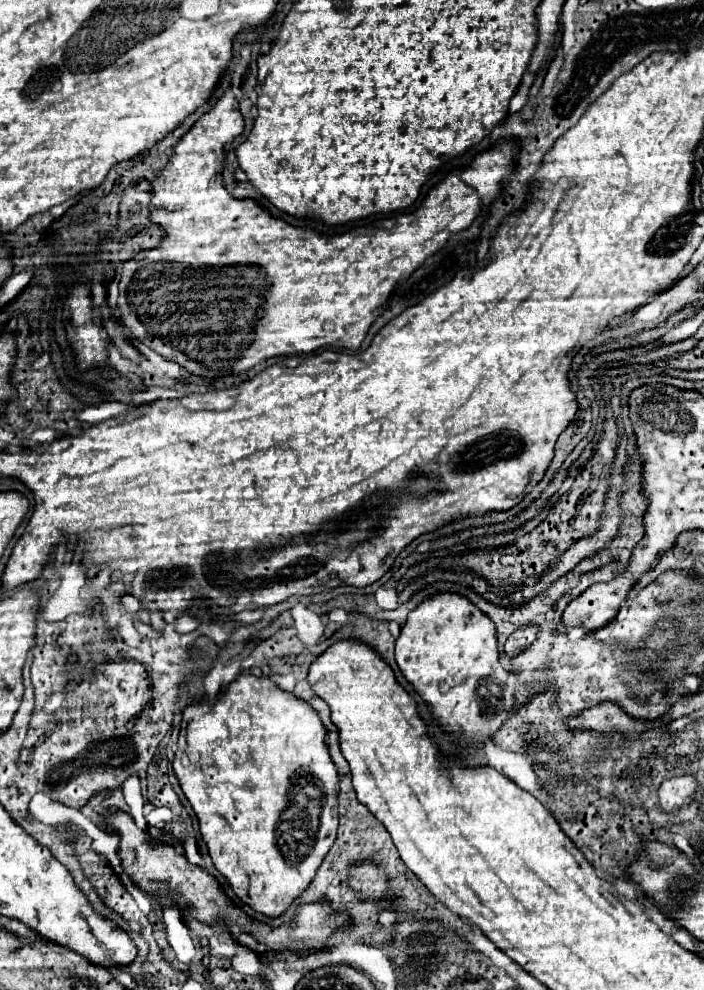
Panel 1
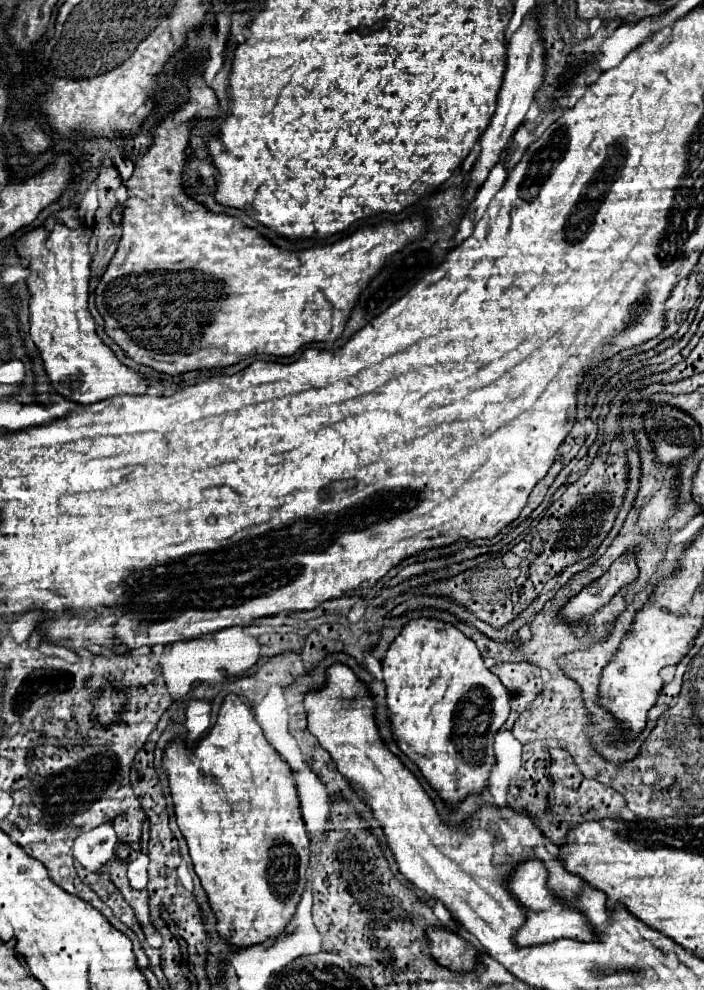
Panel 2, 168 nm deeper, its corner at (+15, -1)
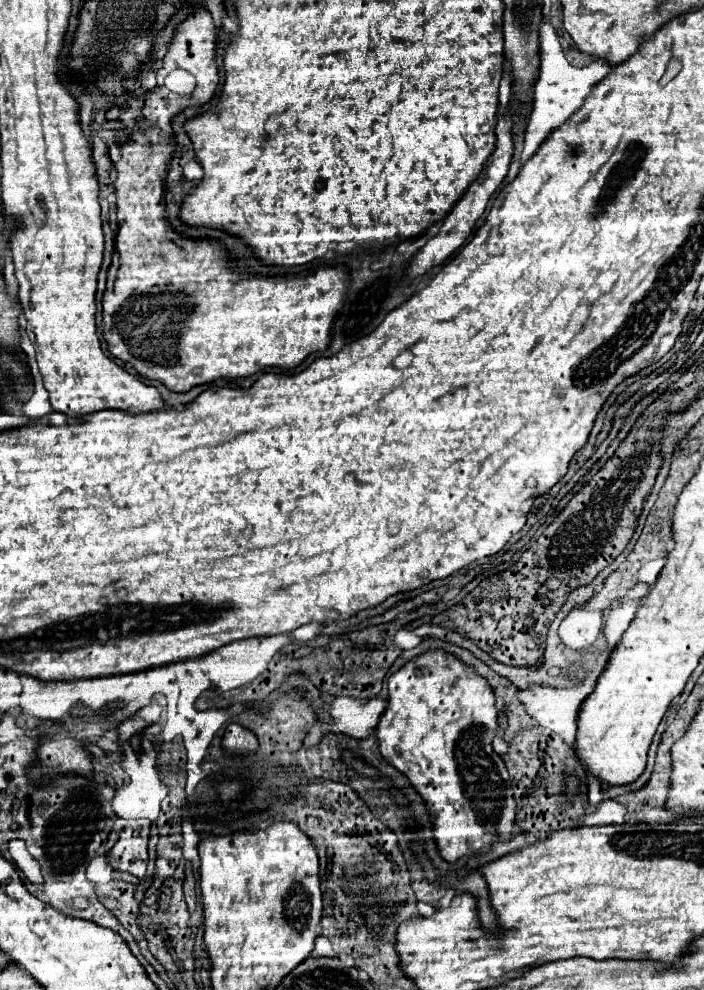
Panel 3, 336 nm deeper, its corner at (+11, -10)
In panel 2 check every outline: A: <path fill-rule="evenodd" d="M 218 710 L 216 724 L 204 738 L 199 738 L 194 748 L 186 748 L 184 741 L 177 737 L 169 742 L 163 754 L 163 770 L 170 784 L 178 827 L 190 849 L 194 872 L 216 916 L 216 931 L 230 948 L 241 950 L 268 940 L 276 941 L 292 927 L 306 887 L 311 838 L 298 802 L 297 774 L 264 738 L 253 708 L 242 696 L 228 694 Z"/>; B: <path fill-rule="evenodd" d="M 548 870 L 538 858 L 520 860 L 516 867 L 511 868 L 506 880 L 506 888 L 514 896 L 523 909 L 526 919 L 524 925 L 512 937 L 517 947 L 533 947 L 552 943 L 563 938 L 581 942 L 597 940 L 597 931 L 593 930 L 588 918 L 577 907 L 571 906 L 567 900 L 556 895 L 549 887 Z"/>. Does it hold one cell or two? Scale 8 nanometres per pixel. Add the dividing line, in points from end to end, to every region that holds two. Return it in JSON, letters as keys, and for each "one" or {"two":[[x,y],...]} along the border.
{"A":"one","B":"one"}

